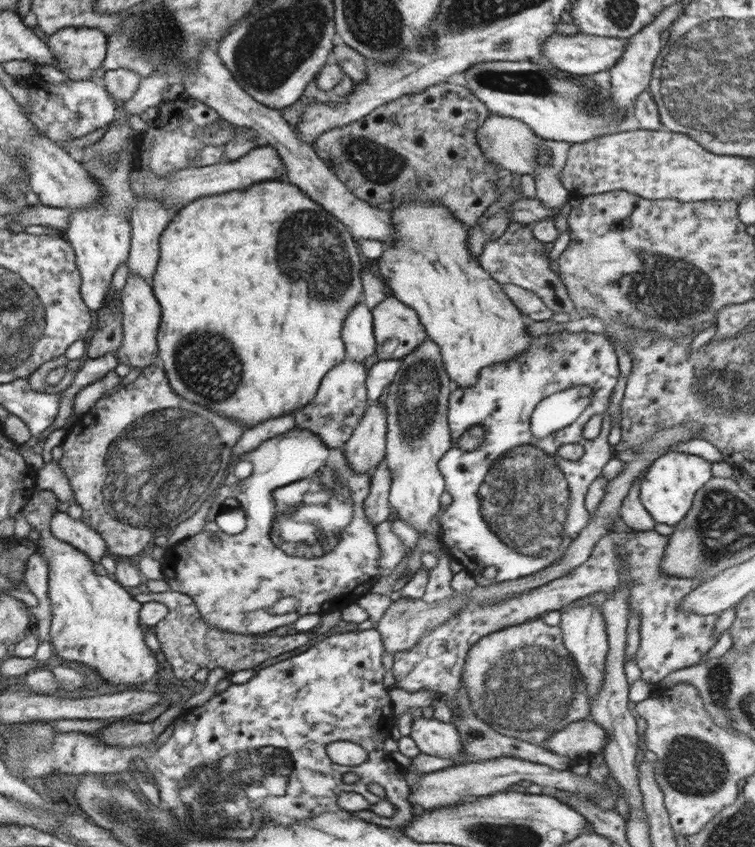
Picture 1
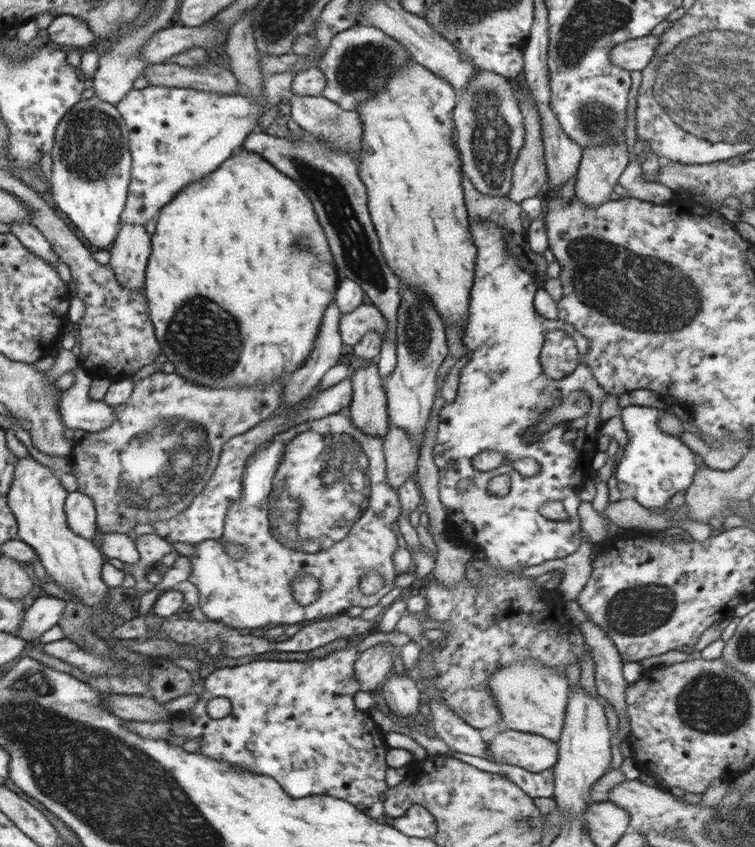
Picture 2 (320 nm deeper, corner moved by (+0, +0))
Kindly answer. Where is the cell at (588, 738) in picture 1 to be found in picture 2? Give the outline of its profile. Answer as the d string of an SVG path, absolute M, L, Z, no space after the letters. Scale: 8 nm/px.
M507 730L488 741L489 760L538 773L553 768L558 742L537 734Z

